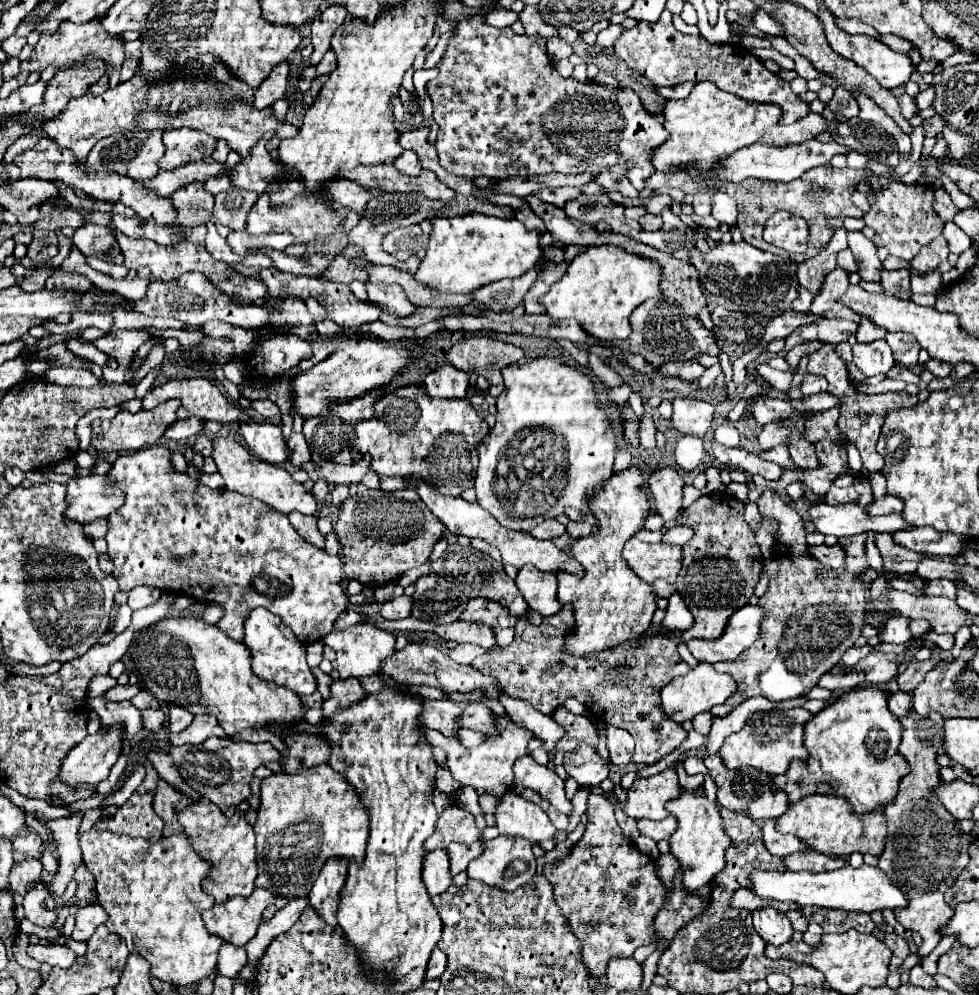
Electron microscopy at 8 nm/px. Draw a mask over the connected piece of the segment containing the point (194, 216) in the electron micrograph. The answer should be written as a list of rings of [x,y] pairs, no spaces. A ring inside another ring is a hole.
[[[191,182],[171,194],[171,204],[177,208],[177,224],[195,228],[211,220],[213,196],[203,190],[203,182]]]

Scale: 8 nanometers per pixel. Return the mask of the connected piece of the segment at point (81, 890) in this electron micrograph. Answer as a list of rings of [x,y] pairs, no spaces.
[[[79,864],[79,868],[77,868],[77,892],[75,892],[75,896],[77,896],[77,900],[89,900],[89,904],[97,902],[93,874],[83,864]]]

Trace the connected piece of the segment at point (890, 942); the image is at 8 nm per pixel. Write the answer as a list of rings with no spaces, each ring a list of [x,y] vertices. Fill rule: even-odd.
[[[885,934],[885,944],[891,948],[893,952],[889,970],[893,973],[898,970],[905,958],[909,956],[909,944],[903,936],[897,936],[897,934]]]

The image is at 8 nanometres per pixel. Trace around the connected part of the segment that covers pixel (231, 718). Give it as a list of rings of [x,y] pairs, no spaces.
[[[193,616],[191,618],[165,618],[161,620],[161,634],[139,634],[129,646],[127,654],[133,658],[145,688],[153,692],[159,702],[177,704],[193,712],[195,716],[197,714],[217,716],[227,736],[235,736],[247,728],[269,730],[269,724],[285,724],[281,732],[275,732],[279,738],[285,738],[285,736],[295,734],[293,728],[289,728],[289,724],[293,724],[293,720],[303,720],[305,716],[305,706],[295,692],[287,688],[279,688],[273,682],[265,682],[253,674],[251,652],[243,642],[231,640],[217,626],[205,624],[201,618],[193,618]]]

